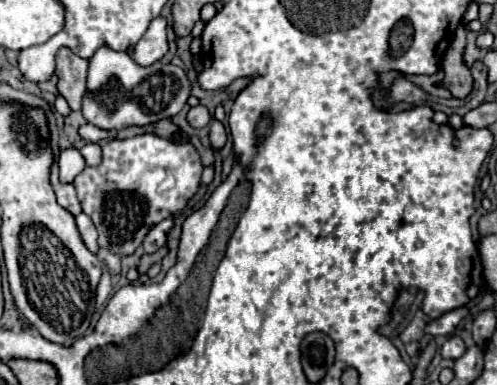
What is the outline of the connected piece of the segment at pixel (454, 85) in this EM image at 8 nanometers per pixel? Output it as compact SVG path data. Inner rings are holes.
M459 25L455 31L455 39L453 39L451 47L447 49L447 53L443 57L443 65L441 65L445 71L445 87L457 99L465 99L473 89L471 69L463 61L465 45L467 45L467 29L463 25Z

